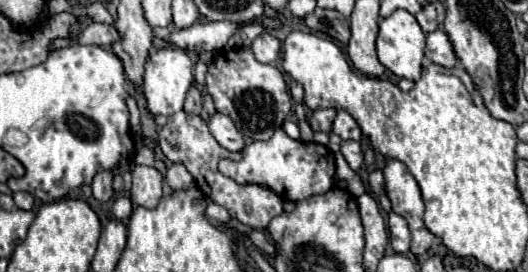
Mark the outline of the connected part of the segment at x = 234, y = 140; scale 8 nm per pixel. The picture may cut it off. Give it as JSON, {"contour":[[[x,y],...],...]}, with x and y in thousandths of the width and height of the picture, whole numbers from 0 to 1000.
{"contour":[[[403,423],[396,445],[396,482],[419,540],[430,555],[456,555],[464,540],[456,489],[445,474],[441,445],[426,423]]]}

